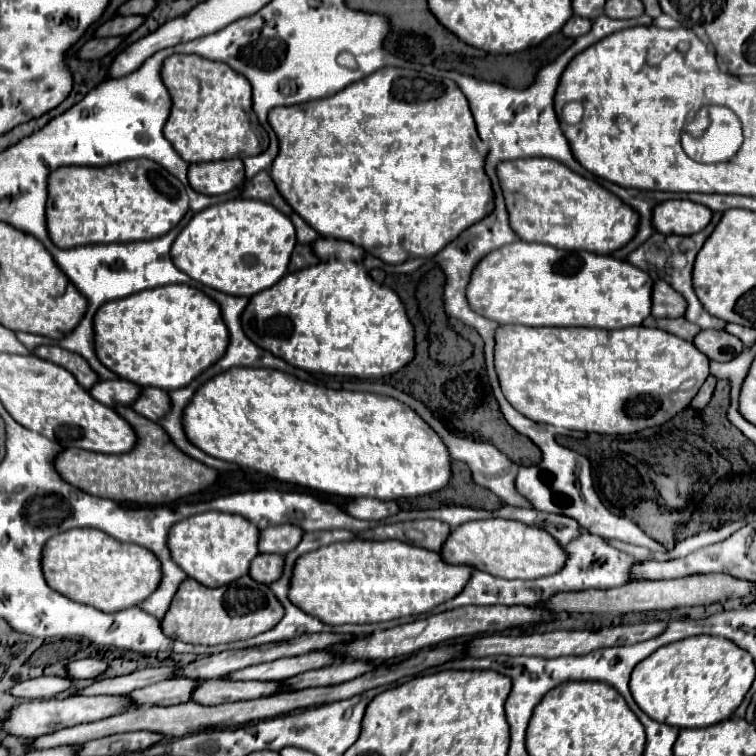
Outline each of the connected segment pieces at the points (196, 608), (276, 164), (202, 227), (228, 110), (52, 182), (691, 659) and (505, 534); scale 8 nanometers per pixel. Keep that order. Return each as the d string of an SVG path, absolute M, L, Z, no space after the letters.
M249 575L225 585L225 587L203 587L195 579L185 579L169 611L161 619L161 629L169 639L177 639L193 645L221 645L255 637L275 627L283 617L283 607L267 585L253 581Z
M383 67L383 69L375 71L373 75L347 85L333 97L325 97L319 101L307 101L307 103L291 105L291 107L275 107L273 111L269 111L269 125L273 127L273 131L279 139L279 153L271 165L271 175L273 175L273 181L277 183L277 191L281 191L283 199L305 219L307 225L317 229L319 235L323 235L323 237L329 235L329 237L359 245L369 255L381 259L383 263L397 265L411 257L433 257L435 253L441 251L441 247L445 247L445 243L451 243L465 227L483 219L489 213L487 205L493 207L491 183L483 171L487 147L481 143L481 139L477 135L475 121L469 111L465 95L451 79L433 77L423 71L413 71L413 69Z
M233 199L211 205L193 215L171 245L173 265L211 289L251 297L273 287L285 273L295 247L293 223L269 203Z
M171 55L163 61L161 77L173 101L163 135L183 161L241 159L265 151L267 137L261 137L251 109L251 85L229 65L199 55Z
M149 159L121 161L107 167L59 167L47 177L47 231L59 249L71 249L93 243L127 243L155 239L171 231L187 213L189 199L183 183L169 175L161 165Z
M695 635L695 637L681 639L677 643L659 647L653 655L649 655L649 659L643 659L633 669L629 687L631 687L631 695L635 703L651 719L675 725L679 729L687 729L687 727L709 727L709 725L729 719L733 711L741 705L753 679L755 679L755 663L753 663L753 657L745 649L737 647L733 641L725 637Z
M483 519L463 523L449 533L439 555L449 565L469 565L473 569L505 579L537 579L553 575L561 571L567 559L563 547L547 531L511 519Z

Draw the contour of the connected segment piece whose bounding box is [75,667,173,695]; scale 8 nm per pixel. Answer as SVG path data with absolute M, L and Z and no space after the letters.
M153 667L153 669L143 669L121 677L95 681L85 689L75 691L75 695L127 695L133 689L139 689L157 681L165 681L171 677L173 677L173 667Z

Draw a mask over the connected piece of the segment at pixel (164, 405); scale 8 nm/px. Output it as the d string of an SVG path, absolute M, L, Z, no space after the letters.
M143 387L139 397L131 403L131 407L133 411L137 411L139 415L145 415L147 419L159 421L171 409L171 403L169 403L167 391L157 387Z

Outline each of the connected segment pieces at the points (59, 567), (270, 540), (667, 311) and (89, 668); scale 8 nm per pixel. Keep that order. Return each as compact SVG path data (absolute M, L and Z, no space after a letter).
M69 529L53 535L43 547L41 567L45 583L57 593L105 613L139 605L161 581L161 567L151 551L133 543L121 543L99 529Z
M281 525L281 527L269 527L265 531L259 531L259 553L277 553L287 555L297 547L301 541L303 531L299 531L295 525Z
M657 279L653 283L653 307L651 315L653 317L683 317L685 311L685 299L669 287L669 283Z
M81 659L67 665L67 673L73 679L95 679L99 673L103 673L107 665L97 659Z

